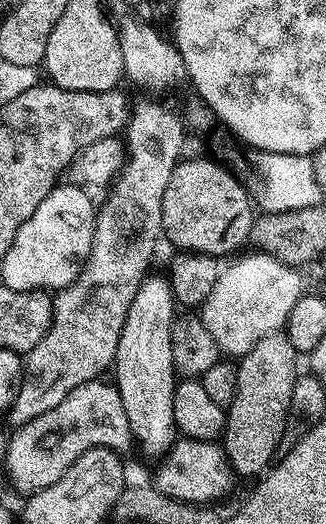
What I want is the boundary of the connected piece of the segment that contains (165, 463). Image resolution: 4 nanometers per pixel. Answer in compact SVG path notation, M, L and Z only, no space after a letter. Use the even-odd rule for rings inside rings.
M180 436L163 454L158 465L159 470L155 473L155 481L153 480L154 488L173 499L181 499L194 505L210 505L230 498L231 488L237 482L237 474L232 469L222 444L214 441Z

